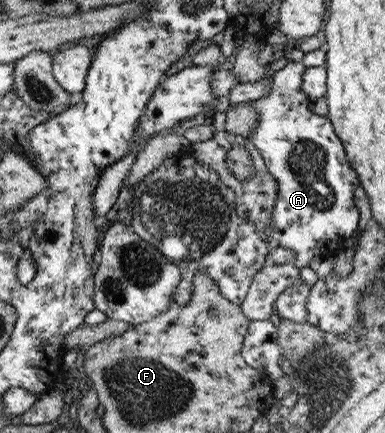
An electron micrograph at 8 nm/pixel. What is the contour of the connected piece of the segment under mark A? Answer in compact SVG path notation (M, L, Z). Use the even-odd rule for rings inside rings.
M298 58L289 63L289 66L273 73L269 84L270 92L250 102L259 116L259 121L247 137L259 150L265 160L267 172L273 174L278 186L277 199L271 214L273 229L267 241L291 250L295 254L291 263L299 269L309 266L313 257L332 256L347 248L352 241L353 232L359 226L360 217L355 206L355 189L360 185L357 171L347 160L345 147L335 135L331 121L309 109L313 101L302 90L305 71L306 67Z

